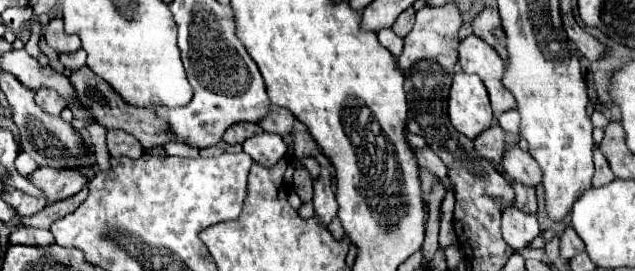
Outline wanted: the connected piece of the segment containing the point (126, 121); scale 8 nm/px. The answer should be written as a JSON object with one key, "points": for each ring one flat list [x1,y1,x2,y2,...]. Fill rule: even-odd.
{"points":[[81,67,79,71,73,71,69,79,71,79,73,87,77,89,81,101,91,107,91,111,97,115,97,117,95,117,97,123,101,123,105,129,123,129,123,131,135,135,147,151,151,151,151,149,155,149,155,147,163,147,163,145,169,143,169,141,181,141,181,139,177,139,177,135,171,133,171,127,169,127,163,119,157,119,157,115,155,115,151,109,141,109,141,107,131,107,131,105,127,105,127,103,111,89,111,85,109,85,107,81,103,81,101,77,97,77,89,67]]}

